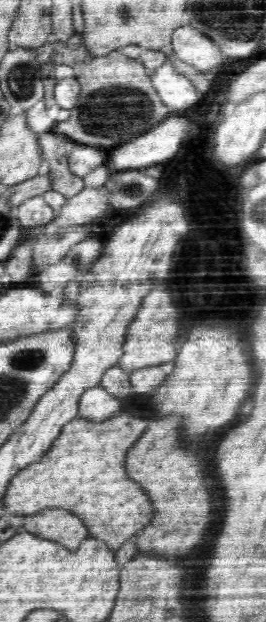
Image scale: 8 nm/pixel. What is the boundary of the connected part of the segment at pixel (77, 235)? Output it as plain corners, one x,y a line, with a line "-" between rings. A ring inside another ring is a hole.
53,220
48,223
34,248
36,271
44,263
54,263
62,259
76,244
94,237
90,225
86,223
86,225
72,225
72,227
59,229
59,226
56,228

